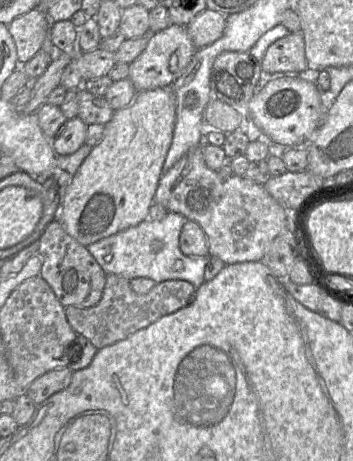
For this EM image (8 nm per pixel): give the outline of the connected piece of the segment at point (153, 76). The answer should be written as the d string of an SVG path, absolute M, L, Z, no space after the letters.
M170 24L167 28L148 35L143 52L129 64L129 77L138 92L156 88L171 88L183 74L197 48L193 44L186 26Z

